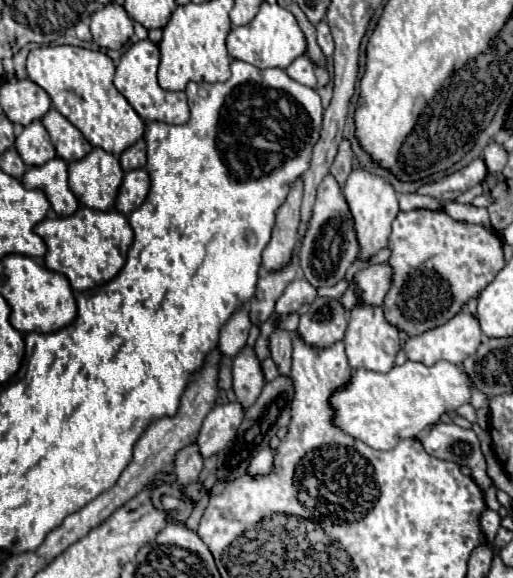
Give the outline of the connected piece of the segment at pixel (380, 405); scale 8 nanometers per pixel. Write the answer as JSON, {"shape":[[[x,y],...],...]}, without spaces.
{"shape":[[[407,360],[403,366],[393,366],[385,374],[359,368],[349,378],[349,384],[337,388],[337,392],[333,392],[333,396],[329,398],[329,404],[333,408],[333,424],[337,424],[337,428],[341,428],[341,432],[345,432],[347,436],[361,440],[375,450],[389,450],[395,448],[397,442],[403,438],[415,438],[425,426],[435,424],[441,414],[457,410],[461,404],[469,402],[471,400],[469,384],[471,382],[467,374],[449,362],[437,362],[433,366],[425,366],[421,362]]]}

